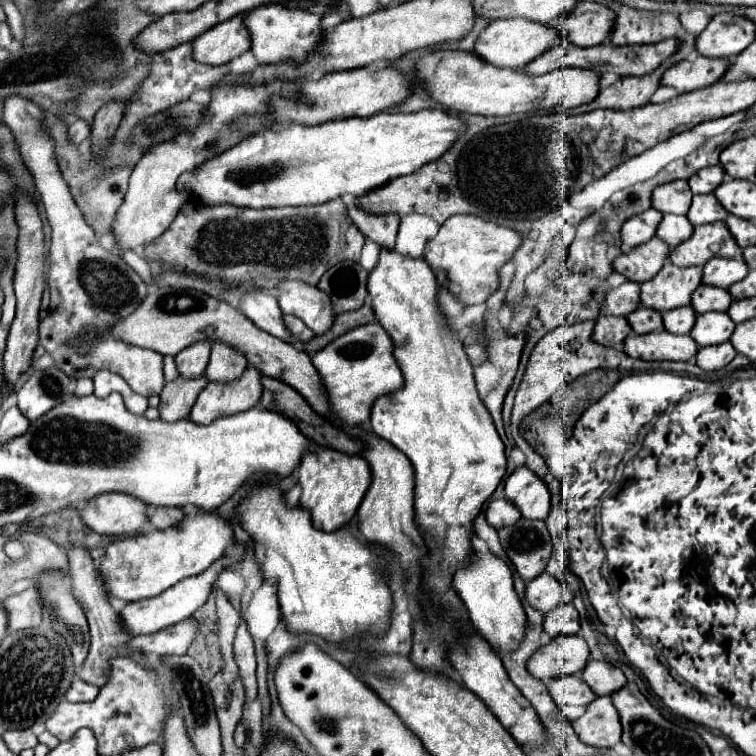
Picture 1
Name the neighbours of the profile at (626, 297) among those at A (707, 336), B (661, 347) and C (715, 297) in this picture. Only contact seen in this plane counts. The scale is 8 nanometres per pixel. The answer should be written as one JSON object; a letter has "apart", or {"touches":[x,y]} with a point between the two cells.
{"A":"apart","B":"apart","C":"apart"}

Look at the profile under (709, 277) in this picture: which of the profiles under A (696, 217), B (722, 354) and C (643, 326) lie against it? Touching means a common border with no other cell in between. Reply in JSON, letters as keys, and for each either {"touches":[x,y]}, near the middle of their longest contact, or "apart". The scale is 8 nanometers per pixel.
{"A":"apart","B":"apart","C":"apart"}

